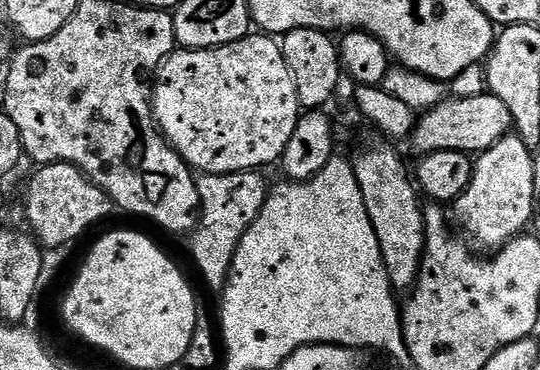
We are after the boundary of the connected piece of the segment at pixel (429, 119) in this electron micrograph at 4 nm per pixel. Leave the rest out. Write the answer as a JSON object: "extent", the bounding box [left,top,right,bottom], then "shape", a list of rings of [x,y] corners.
{"extent":[413,92,513,155],"shape":[[[480,92],[468,98],[448,97],[448,102],[439,102],[428,114],[418,115],[413,131],[413,143],[420,155],[432,154],[438,150],[461,150],[482,152],[494,142],[512,133],[513,127],[509,108],[489,92]]]}

